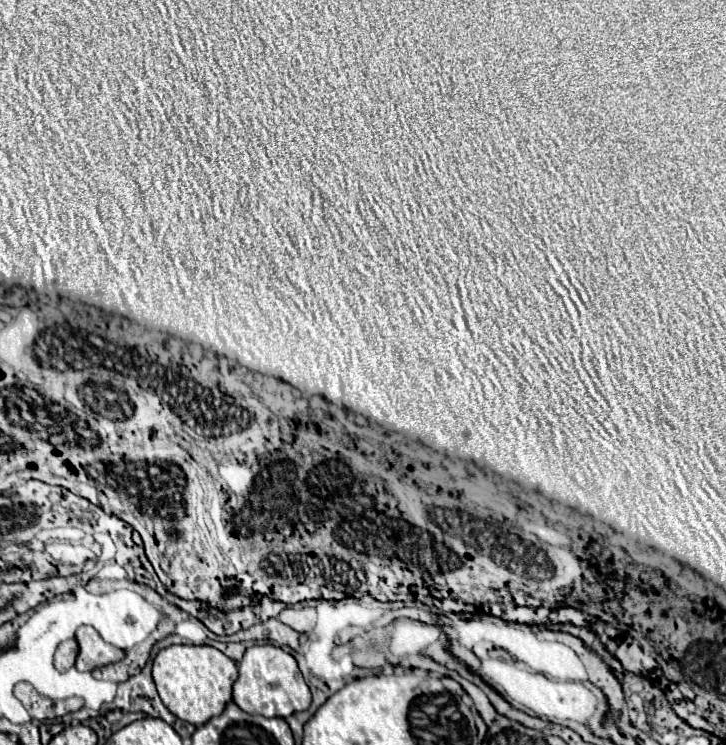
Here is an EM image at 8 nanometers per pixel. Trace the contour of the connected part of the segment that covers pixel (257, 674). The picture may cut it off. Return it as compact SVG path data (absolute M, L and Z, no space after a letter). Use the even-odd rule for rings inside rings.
M253 645L245 651L239 665L239 679L233 685L233 701L251 715L289 717L297 711L307 711L311 705L311 691L303 681L293 655L275 645Z

